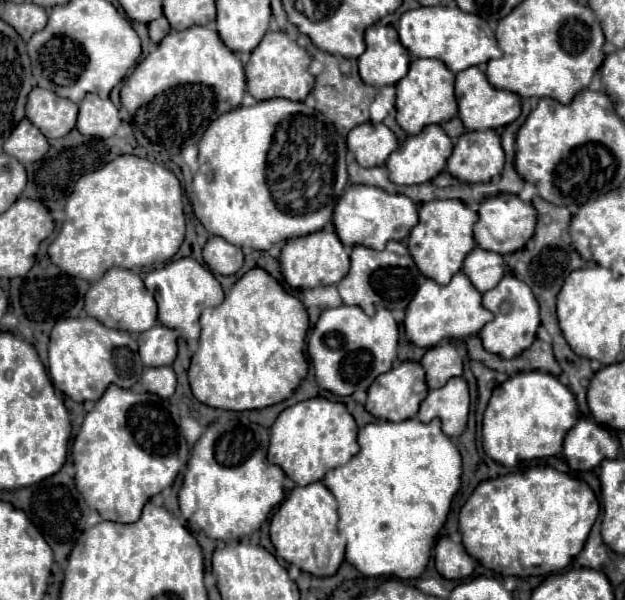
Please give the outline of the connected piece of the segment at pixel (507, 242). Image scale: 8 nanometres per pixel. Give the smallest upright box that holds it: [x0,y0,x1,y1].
[474,193,536,255]

